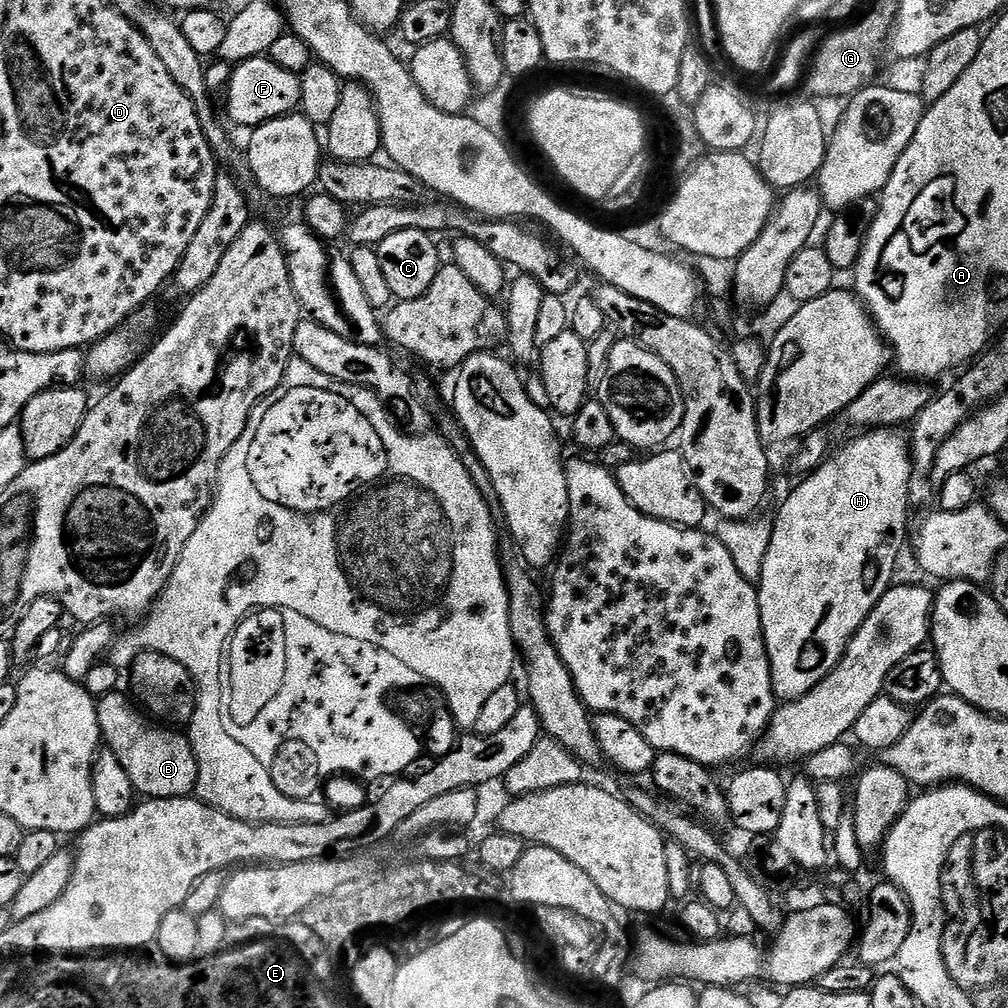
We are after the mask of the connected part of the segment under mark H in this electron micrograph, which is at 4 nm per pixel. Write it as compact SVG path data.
M877 428L861 435L853 436L847 442L835 449L820 467L807 473L804 480L784 500L784 505L774 515L770 550L766 550L766 562L762 562L762 574L758 581L756 597L760 603L760 621L764 631L764 645L768 651L768 661L772 663L772 689L776 691L776 700L787 702L797 700L806 695L826 674L830 674L838 666L842 654L854 638L858 626L866 622L870 610L893 587L892 575L896 572L896 563L900 560L900 547L904 544L904 535L908 532L908 495L912 492L912 476L914 465L909 441L895 428Z

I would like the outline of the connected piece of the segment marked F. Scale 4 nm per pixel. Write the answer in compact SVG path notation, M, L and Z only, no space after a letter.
M267 55L255 56L233 67L226 96L228 96L229 116L227 119L241 124L245 130L251 130L274 118L293 115L300 106L302 82L297 73L282 70L282 66L269 60Z

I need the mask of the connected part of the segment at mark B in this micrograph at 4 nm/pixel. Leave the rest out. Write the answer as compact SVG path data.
M117 690L96 700L98 726L107 751L115 754L118 762L122 762L126 774L130 774L130 782L134 782L141 797L150 800L191 797L198 782L198 762L196 749L188 741L187 735L180 733L179 736L176 733L179 731L153 722L122 693Z

